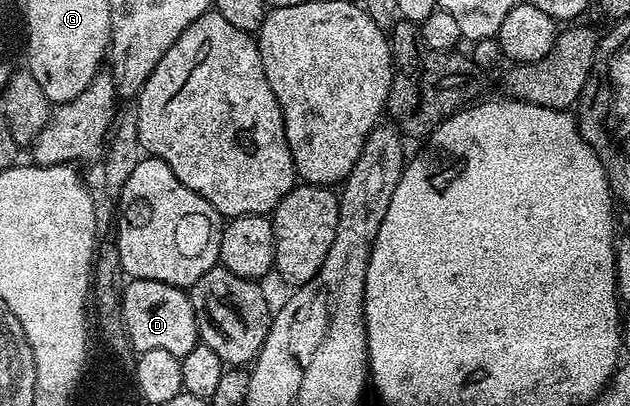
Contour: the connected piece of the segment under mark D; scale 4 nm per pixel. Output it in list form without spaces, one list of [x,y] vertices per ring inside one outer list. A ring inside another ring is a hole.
[[[130,279],[124,288],[124,320],[132,351],[161,348],[173,352],[180,360],[200,345],[199,321],[191,303],[191,295],[182,286],[161,284],[157,280]]]

